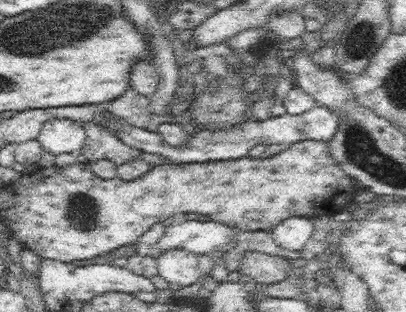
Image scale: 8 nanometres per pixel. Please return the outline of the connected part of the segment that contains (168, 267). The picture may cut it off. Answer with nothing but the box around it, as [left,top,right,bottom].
[155,249,200,287]

